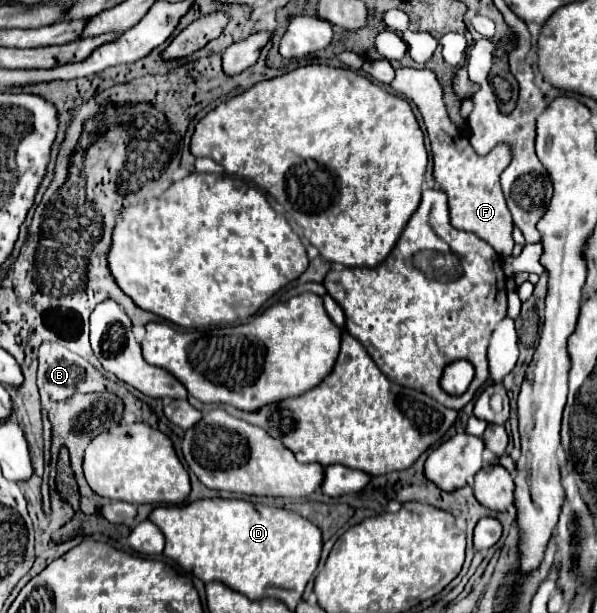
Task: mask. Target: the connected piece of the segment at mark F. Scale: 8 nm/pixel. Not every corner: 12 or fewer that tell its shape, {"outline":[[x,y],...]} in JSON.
{"outline":[[402,67],[392,87],[422,113],[450,223],[512,257],[500,189],[510,149],[474,153],[434,71]]}

